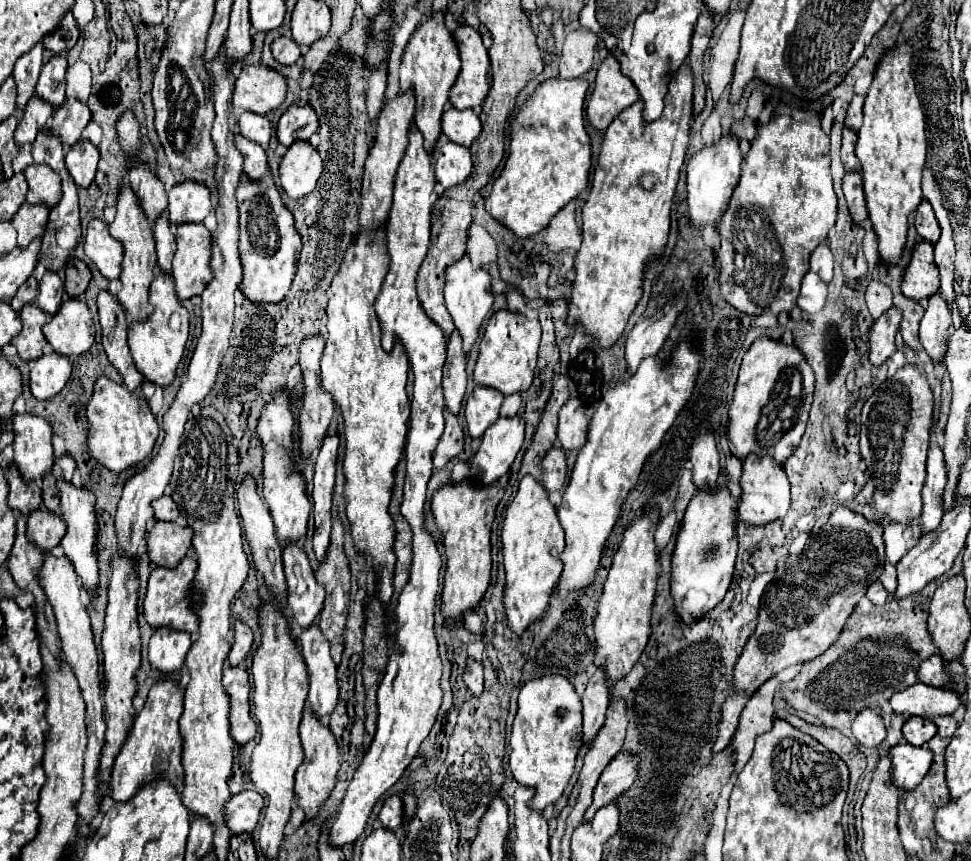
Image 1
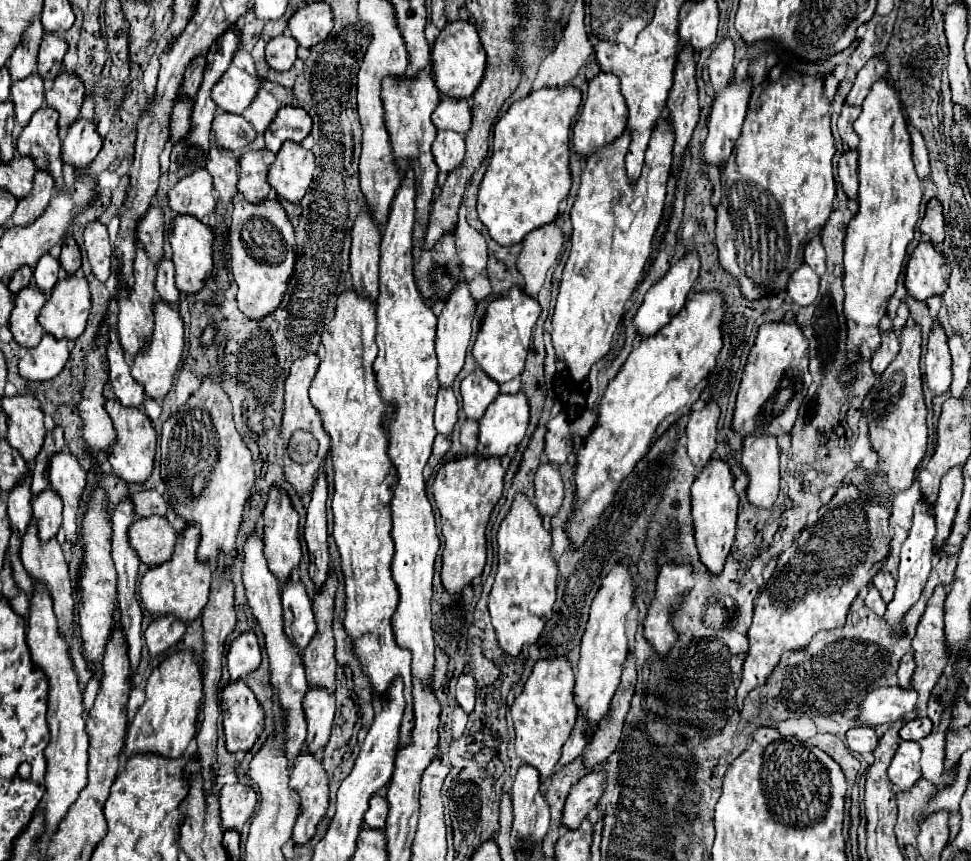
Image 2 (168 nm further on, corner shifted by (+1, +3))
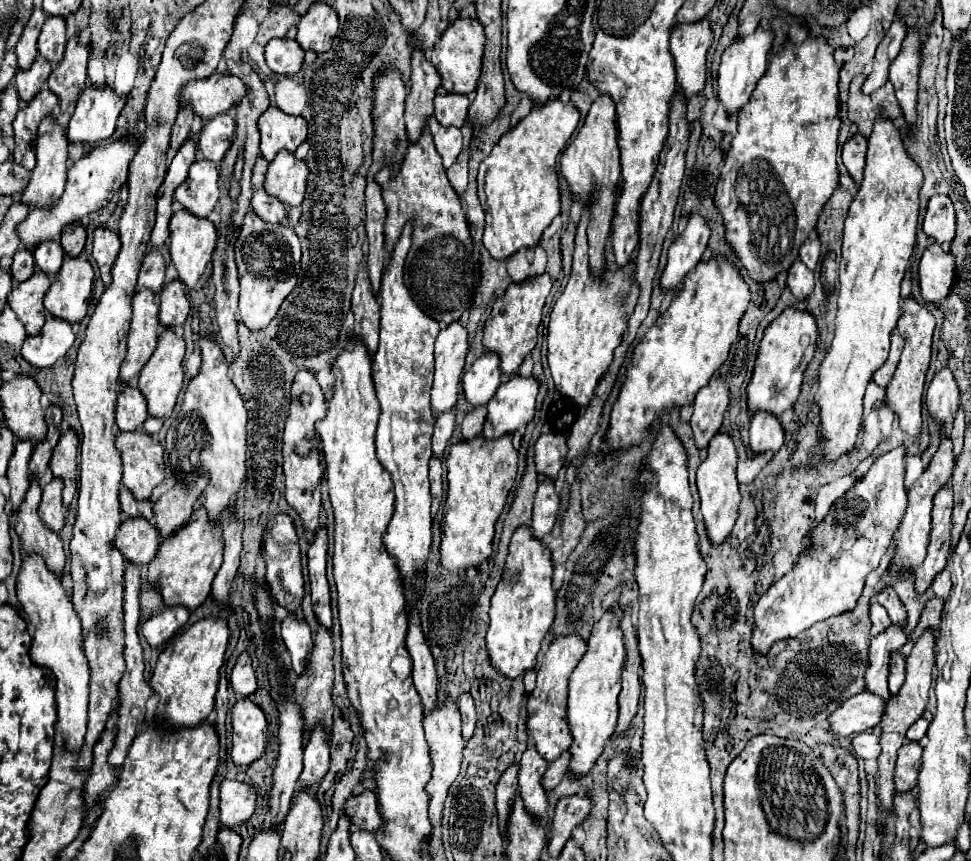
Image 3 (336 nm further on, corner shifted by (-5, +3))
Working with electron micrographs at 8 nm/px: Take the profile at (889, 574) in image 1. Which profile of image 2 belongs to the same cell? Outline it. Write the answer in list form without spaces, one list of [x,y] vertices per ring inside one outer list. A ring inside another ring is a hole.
[[[880,571],[880,573],[878,573],[874,579],[872,579],[872,585],[874,585],[874,587],[880,591],[880,595],[882,595],[882,599],[884,599],[886,603],[890,603],[890,601],[892,601],[896,581],[892,579],[892,575],[890,575],[890,573]]]

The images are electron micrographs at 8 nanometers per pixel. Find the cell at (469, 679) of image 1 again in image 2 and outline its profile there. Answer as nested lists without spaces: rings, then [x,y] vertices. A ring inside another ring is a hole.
[[[462,675],[456,683],[456,701],[464,709],[464,713],[472,713],[476,701],[476,681],[472,675]]]

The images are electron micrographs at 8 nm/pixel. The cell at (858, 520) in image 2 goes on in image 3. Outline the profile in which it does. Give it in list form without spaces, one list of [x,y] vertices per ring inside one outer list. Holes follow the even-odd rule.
[[[896,447],[878,457],[868,473],[836,501],[810,533],[808,545],[792,571],[774,581],[760,597],[754,613],[754,651],[766,655],[776,641],[796,637],[818,621],[852,611],[862,595],[866,575],[878,569],[882,555],[890,547],[896,527],[904,517],[904,509],[904,447]]]

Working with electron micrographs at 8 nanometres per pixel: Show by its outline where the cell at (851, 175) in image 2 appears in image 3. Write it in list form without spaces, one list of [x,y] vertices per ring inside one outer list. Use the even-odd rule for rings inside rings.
[[[856,133],[852,139],[846,141],[842,149],[842,161],[850,173],[850,177],[860,185],[862,183],[862,171],[864,171],[864,159],[866,159],[866,139]]]

